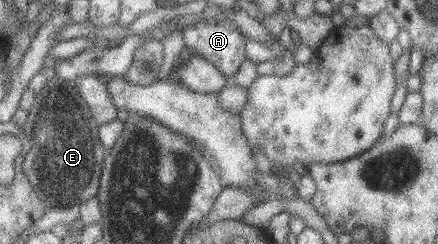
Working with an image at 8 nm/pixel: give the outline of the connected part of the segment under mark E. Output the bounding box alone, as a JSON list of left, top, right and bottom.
[21,71,106,209]

